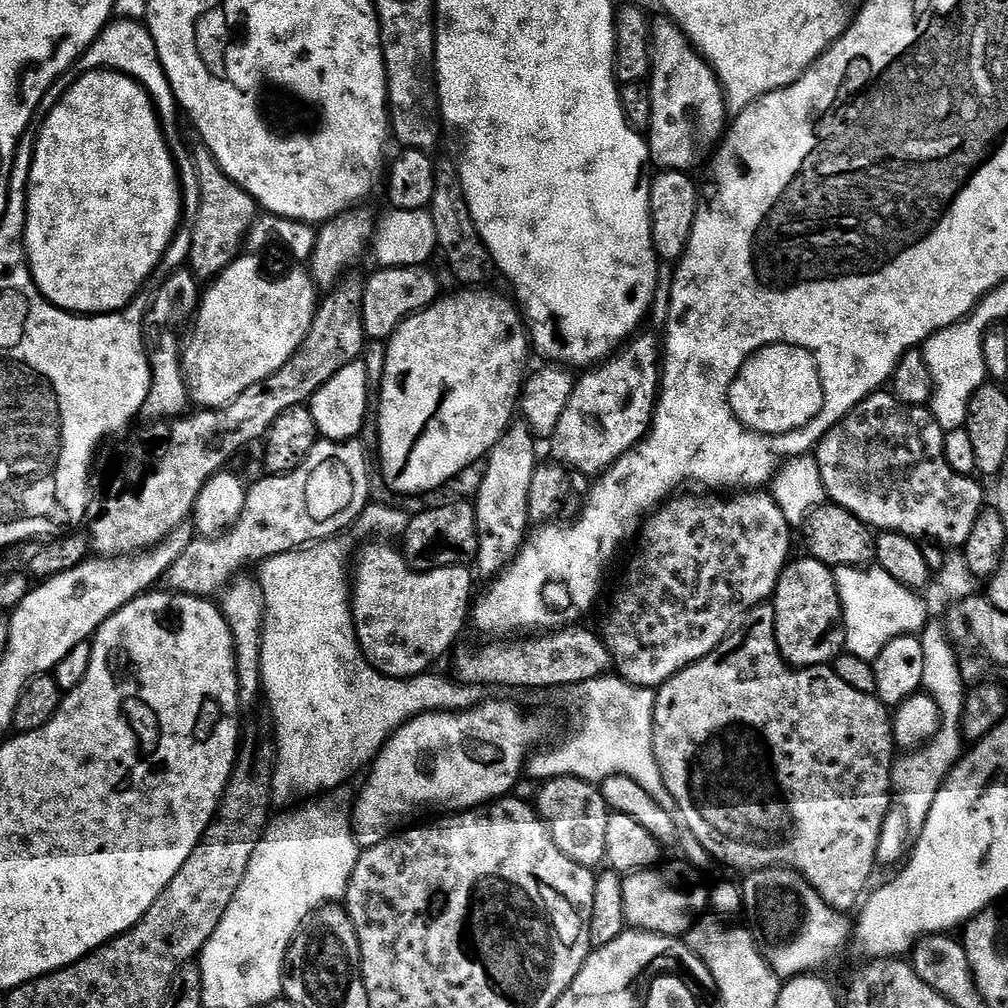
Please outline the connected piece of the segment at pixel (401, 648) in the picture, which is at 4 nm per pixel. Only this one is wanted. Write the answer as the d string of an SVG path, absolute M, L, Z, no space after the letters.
M368 544L361 550L360 557L356 560L356 580L354 576L354 587L350 592L352 621L356 627L356 637L360 643L360 648L364 652L365 658L372 663L372 667L375 668L376 671L386 674L387 676L393 676L399 680L411 680L413 676L425 675L425 673L431 669L428 667L430 667L439 656L447 652L448 647L459 638L460 631L464 628L464 619L466 619L467 616L469 619L470 616L470 603L473 601L474 595L472 596L473 573L471 571L469 572L470 573L464 569L464 566L432 566L427 570L417 570L409 563L399 547L391 548L388 544Z

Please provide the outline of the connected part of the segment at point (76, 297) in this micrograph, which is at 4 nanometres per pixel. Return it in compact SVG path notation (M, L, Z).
M101 70L99 72L86 72L77 75L76 81L70 86L70 90L66 90L66 94L54 106L54 110L50 110L50 114L45 120L44 125L38 135L36 135L36 149L34 150L34 158L30 166L30 178L28 179L28 217L26 218L26 234L24 235L24 248L28 252L28 268L32 272L32 281L40 287L40 293L55 304L58 308L63 308L65 312L74 312L77 314L107 314L109 312L118 312L128 307L135 298L137 298L140 287L151 278L159 269L161 260L164 259L166 250L170 246L170 242L174 238L176 229L182 224L182 209L180 206L180 174L176 170L176 160L172 156L172 149L168 147L168 137L164 135L164 129L160 122L160 117L156 115L156 105L153 104L151 96L133 76L128 76L124 72L114 72L111 70Z

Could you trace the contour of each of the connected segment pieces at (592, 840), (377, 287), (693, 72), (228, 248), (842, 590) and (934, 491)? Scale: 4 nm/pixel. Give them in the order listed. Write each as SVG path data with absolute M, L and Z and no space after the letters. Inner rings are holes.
M555 776L552 780L543 781L539 788L534 807L550 830L554 846L558 846L566 858L587 868L599 869L605 863L610 811L599 787L589 780L579 780L577 776Z
M407 266L397 268L380 268L372 277L364 280L364 301L362 318L364 334L369 341L387 341L392 333L400 327L402 321L416 312L429 308L441 299L440 280L428 266Z
M660 18L656 25L651 25L650 35L652 71L646 84L648 97L652 103L652 122L646 129L650 160L655 167L657 164L657 169L660 170L691 173L692 168L698 167L707 156L709 159L715 153L725 135L730 113L728 102L724 99L724 87L717 80L712 65L693 48L688 35L677 26L675 20Z
M202 142L193 147L190 158L196 164L196 173L200 183L200 205L198 218L190 225L192 245L188 255L187 267L197 281L211 281L220 275L229 264L237 259L240 247L245 247L248 233L258 219L256 200L242 186L238 186L218 166L214 154Z
M842 566L835 569L836 585L840 595L840 605L844 611L844 648L852 651L860 660L871 662L876 659L885 646L894 638L899 636L915 636L924 629L930 617L929 610L924 609L924 604L919 600L917 593L911 588L907 588L902 582L898 582L886 570L878 566L861 566L851 568Z
M884 390L875 392L874 395L866 397L845 420L839 420L829 432L825 432L819 437L821 439L820 445L818 445L816 451L814 451L814 457L817 462L818 470L821 471L821 478L822 482L825 484L827 499L833 504L850 510L850 514L854 514L863 524L867 524L869 529L875 530L877 533L897 532L902 536L910 536L913 538L929 536L929 538L932 539L929 541L935 542L941 549L963 549L965 542L970 538L970 534L978 522L980 513L985 511L984 488L979 484L979 482L981 483L979 479L973 478L972 476L963 476L954 470L950 470L950 466L944 457L944 433L944 429L938 426L938 422L934 419L931 411L929 411L927 407L903 404L902 401L897 400L895 396Z

